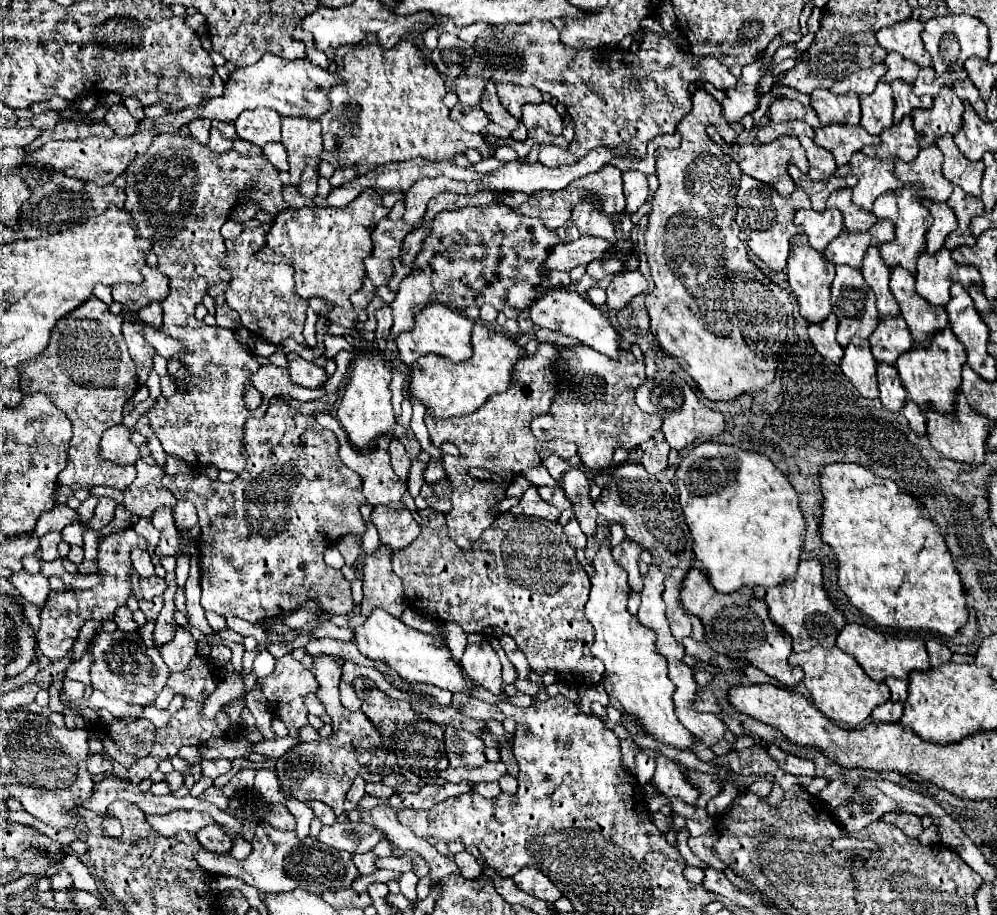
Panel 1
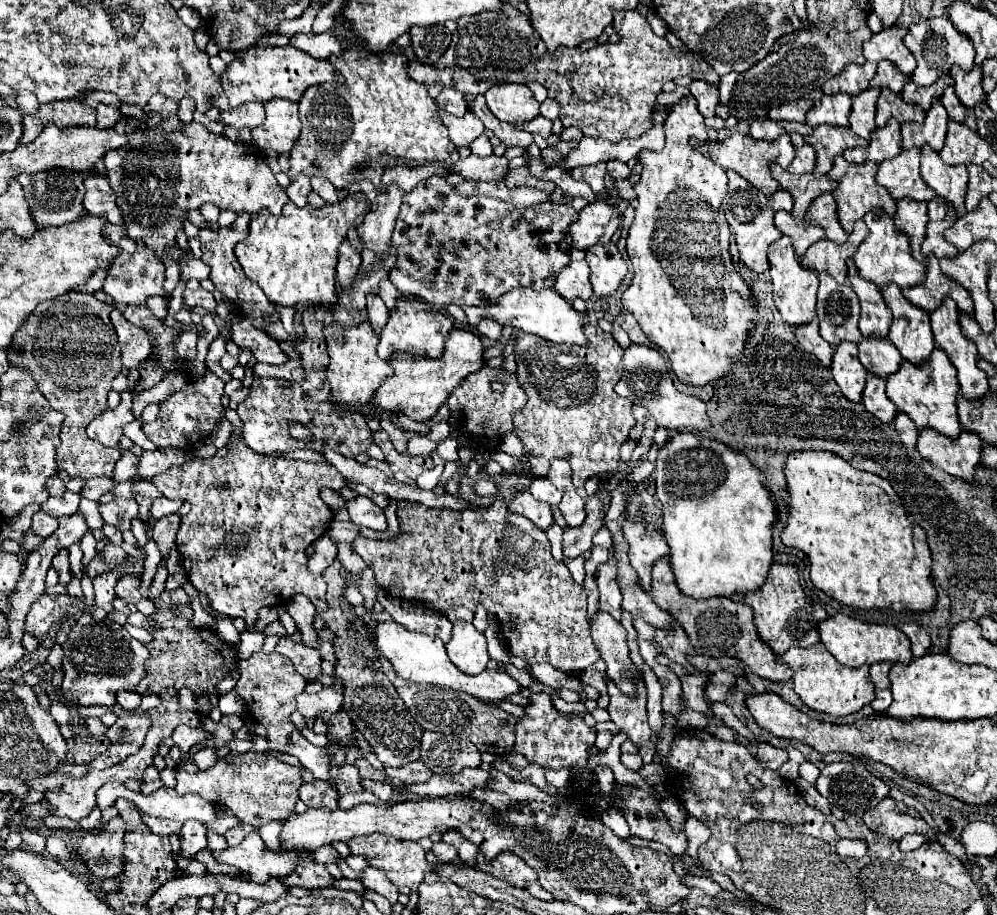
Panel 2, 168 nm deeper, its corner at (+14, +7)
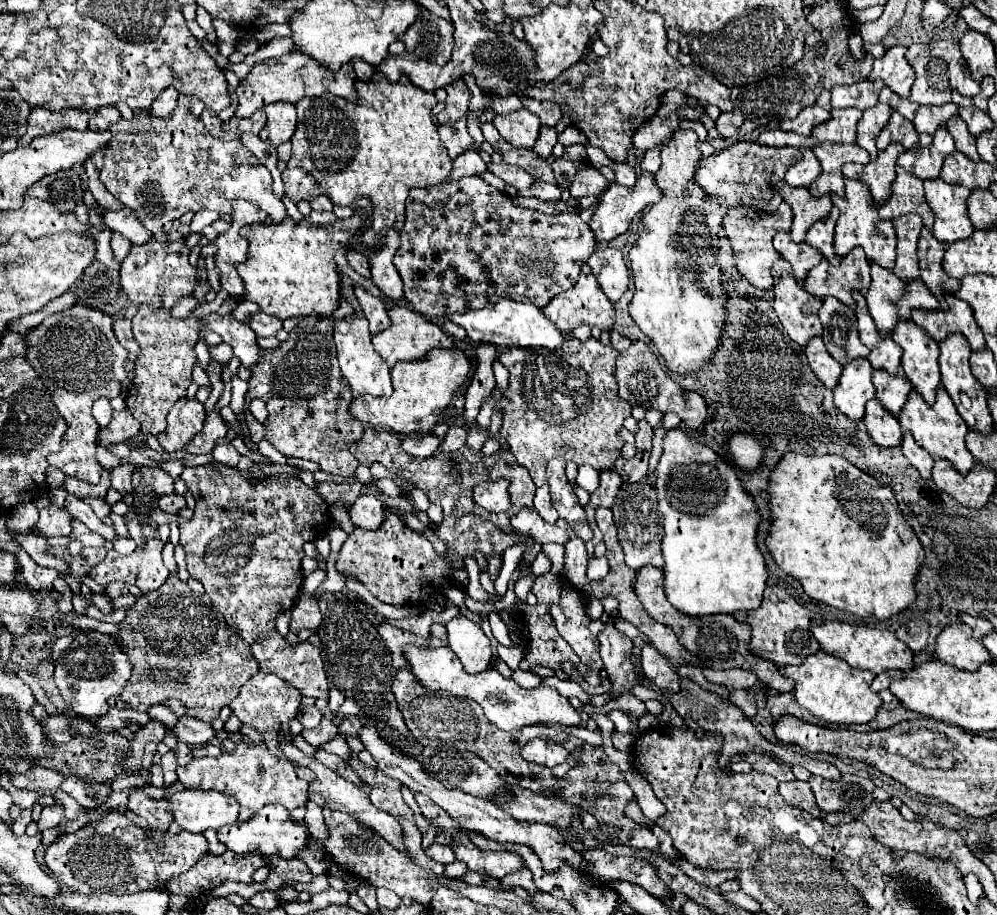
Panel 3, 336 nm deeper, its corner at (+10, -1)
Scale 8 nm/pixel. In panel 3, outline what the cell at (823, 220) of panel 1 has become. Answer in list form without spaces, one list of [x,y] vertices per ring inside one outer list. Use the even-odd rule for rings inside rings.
[[[778,231],[778,235],[774,235],[774,249],[792,263],[792,271],[794,277],[802,283],[806,273],[816,267],[822,259],[822,253],[812,247],[810,243],[796,243],[792,241],[788,231]]]

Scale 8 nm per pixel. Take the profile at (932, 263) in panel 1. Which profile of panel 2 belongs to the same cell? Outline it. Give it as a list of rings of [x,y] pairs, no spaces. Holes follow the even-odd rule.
[[[934,255],[928,257],[926,281],[918,287],[902,289],[902,293],[912,305],[922,307],[924,311],[934,311],[934,307],[942,305],[942,299],[950,297],[956,301],[956,305],[962,313],[974,315],[974,307],[970,303],[970,293],[964,287],[958,287],[958,283],[954,283],[952,279],[942,275],[938,259]]]

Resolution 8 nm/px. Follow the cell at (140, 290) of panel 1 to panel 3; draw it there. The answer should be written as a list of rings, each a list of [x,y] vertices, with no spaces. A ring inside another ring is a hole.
[[[150,239],[144,245],[132,245],[130,255],[122,261],[120,267],[120,287],[134,305],[148,305],[152,309],[164,307],[172,309],[184,297],[192,295],[196,287],[196,269],[188,263],[190,249],[184,241],[158,243]]]

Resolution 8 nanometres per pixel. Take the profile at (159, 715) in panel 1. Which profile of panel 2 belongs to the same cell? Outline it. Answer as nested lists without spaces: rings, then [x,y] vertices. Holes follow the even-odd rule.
[[[119,691],[116,697],[117,703],[127,710],[136,710],[139,708],[142,696],[135,691]]]

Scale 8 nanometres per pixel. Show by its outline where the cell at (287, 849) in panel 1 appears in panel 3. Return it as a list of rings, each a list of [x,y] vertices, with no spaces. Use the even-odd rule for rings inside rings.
[[[130,793],[128,797],[128,809],[132,813],[136,813],[138,817],[142,817],[144,821],[148,821],[150,831],[158,831],[158,833],[166,833],[172,819],[170,819],[170,811],[166,811],[166,803],[164,799],[150,799],[144,793]]]

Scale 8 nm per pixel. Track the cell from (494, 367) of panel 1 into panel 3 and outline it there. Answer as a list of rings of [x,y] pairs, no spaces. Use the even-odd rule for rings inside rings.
[[[434,349],[422,363],[396,363],[392,367],[394,393],[390,397],[364,395],[352,401],[352,415],[372,427],[386,427],[394,433],[430,433],[446,413],[456,389],[468,379],[472,365],[462,349]]]

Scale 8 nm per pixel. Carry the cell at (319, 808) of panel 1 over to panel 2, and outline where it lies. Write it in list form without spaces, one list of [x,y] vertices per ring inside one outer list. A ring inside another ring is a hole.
[[[314,779],[312,783],[304,783],[300,787],[300,799],[308,807],[328,807],[328,809],[338,809],[338,791],[322,779]]]

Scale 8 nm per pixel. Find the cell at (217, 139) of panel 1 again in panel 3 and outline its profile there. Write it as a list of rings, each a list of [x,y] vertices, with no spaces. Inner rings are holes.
[[[202,111],[200,119],[204,121],[206,131],[208,131],[210,135],[214,135],[214,137],[218,137],[218,139],[224,135],[224,131],[222,131],[222,121],[220,121],[216,115],[212,115],[212,111]]]

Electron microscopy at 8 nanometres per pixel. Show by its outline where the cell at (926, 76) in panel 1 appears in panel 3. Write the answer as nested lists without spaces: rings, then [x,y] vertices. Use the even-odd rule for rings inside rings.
[[[950,101],[946,105],[920,105],[914,117],[914,127],[918,133],[930,133],[934,135],[934,131],[938,129],[938,125],[946,125],[946,121],[958,113],[958,107]]]

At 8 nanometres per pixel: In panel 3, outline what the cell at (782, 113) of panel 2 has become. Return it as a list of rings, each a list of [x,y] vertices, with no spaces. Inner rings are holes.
[[[806,107],[798,113],[796,119],[786,119],[780,123],[782,131],[794,131],[794,133],[802,133],[802,135],[810,135],[812,129],[818,123],[824,123],[826,119],[830,119],[830,111],[824,111],[820,107]]]

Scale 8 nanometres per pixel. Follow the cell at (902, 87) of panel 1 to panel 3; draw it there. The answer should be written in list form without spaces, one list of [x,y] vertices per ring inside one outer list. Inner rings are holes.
[[[892,109],[888,125],[882,129],[882,133],[876,139],[878,149],[886,149],[890,143],[902,143],[904,149],[914,149],[918,145],[930,145],[932,137],[926,133],[918,133],[912,121],[904,119],[898,111]]]

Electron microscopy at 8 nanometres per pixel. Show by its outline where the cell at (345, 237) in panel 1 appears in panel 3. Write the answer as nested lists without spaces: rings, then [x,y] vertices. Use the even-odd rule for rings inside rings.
[[[354,215],[348,221],[334,221],[330,225],[314,225],[310,219],[300,219],[294,221],[292,217],[284,219],[280,225],[264,225],[264,223],[254,223],[246,225],[240,229],[240,235],[248,239],[248,257],[244,263],[236,265],[238,275],[244,281],[246,287],[246,299],[254,301],[260,305],[260,309],[268,315],[276,315],[278,319],[288,319],[288,317],[306,317],[306,315],[332,315],[338,305],[340,305],[340,295],[338,295],[338,285],[340,285],[340,275],[338,267],[334,261],[336,251],[344,249],[350,239],[362,229],[362,217]]]

